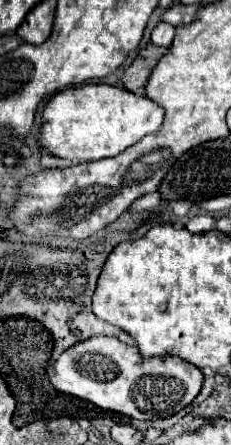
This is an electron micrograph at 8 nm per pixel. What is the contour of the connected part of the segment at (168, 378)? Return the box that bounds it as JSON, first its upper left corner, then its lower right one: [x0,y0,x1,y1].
[51,335,203,419]

